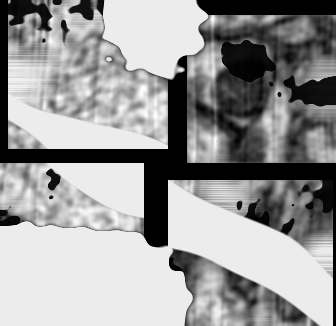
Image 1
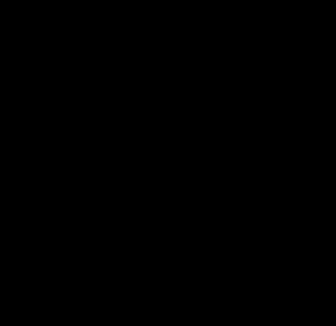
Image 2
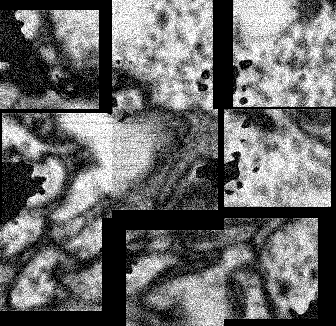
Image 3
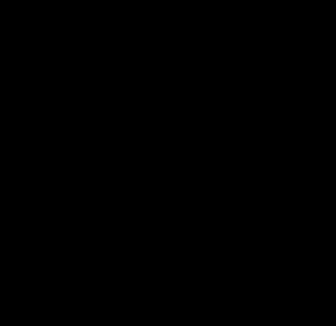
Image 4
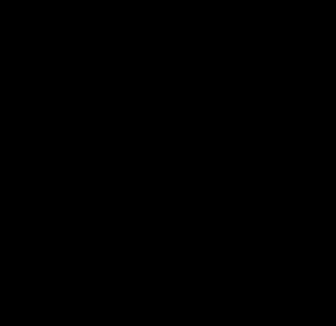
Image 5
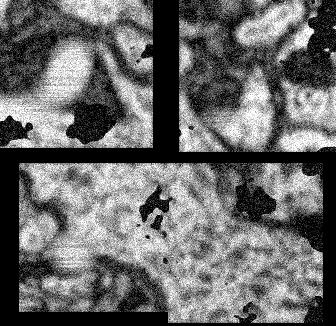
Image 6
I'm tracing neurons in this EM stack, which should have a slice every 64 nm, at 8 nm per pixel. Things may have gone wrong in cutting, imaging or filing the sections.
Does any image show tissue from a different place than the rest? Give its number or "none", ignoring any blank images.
none

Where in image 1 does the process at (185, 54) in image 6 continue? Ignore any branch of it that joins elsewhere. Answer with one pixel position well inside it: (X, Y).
(326, 155)

